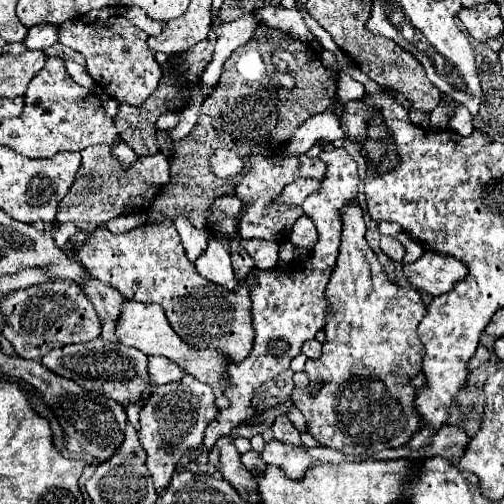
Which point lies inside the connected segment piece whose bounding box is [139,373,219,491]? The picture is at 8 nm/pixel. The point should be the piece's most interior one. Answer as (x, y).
(173, 421)

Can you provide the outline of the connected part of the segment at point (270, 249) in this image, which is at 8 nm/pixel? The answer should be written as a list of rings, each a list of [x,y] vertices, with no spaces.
[[[262,239],[241,240],[240,243],[251,255],[256,268],[267,270],[277,266],[279,243],[265,242]]]

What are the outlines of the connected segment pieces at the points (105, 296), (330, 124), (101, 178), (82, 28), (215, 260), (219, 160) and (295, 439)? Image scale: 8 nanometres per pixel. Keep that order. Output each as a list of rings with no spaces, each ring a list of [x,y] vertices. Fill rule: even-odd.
[[[91,279],[89,283],[85,283],[83,291],[89,297],[89,301],[95,305],[97,315],[99,315],[99,319],[103,323],[101,337],[105,341],[117,343],[119,337],[115,335],[115,327],[117,327],[117,321],[121,317],[121,307],[123,307],[125,297],[117,289],[109,287],[109,285],[105,285],[105,283],[97,281],[97,279]]]
[[[323,111],[313,117],[309,117],[289,139],[289,153],[303,153],[309,151],[319,141],[333,143],[335,139],[343,137],[341,123],[335,113]]]
[[[111,145],[87,147],[85,151],[81,151],[81,157],[83,159],[75,175],[75,183],[61,199],[55,217],[59,229],[55,231],[53,239],[57,247],[63,247],[75,233],[93,231],[113,217],[147,211],[153,205],[157,191],[169,183],[169,161],[159,153],[137,157],[131,167],[123,167],[119,163],[119,159],[111,153]]]
[[[113,17],[99,23],[71,19],[61,23],[57,31],[59,43],[85,55],[87,73],[93,77],[97,87],[113,97],[117,103],[143,103],[157,89],[157,83],[161,79],[161,67],[149,47],[145,47],[145,39],[149,35],[131,25],[125,17]]]
[[[209,237],[209,247],[201,259],[197,259],[195,269],[201,277],[235,291],[237,279],[233,275],[231,259],[229,259],[229,239],[225,237]]]
[[[219,149],[211,159],[211,167],[217,177],[235,177],[243,171],[243,161],[235,151]]]
[[[277,417],[277,421],[273,423],[271,429],[273,429],[275,441],[289,443],[289,445],[303,445],[299,431],[293,427],[293,423],[287,417]]]

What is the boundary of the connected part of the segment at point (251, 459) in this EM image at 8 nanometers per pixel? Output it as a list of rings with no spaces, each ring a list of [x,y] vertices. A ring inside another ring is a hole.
[[[247,451],[241,459],[243,459],[243,465],[245,465],[253,475],[261,475],[261,473],[267,469],[267,465],[263,463],[263,459],[261,459],[259,453],[255,453],[255,451]]]

